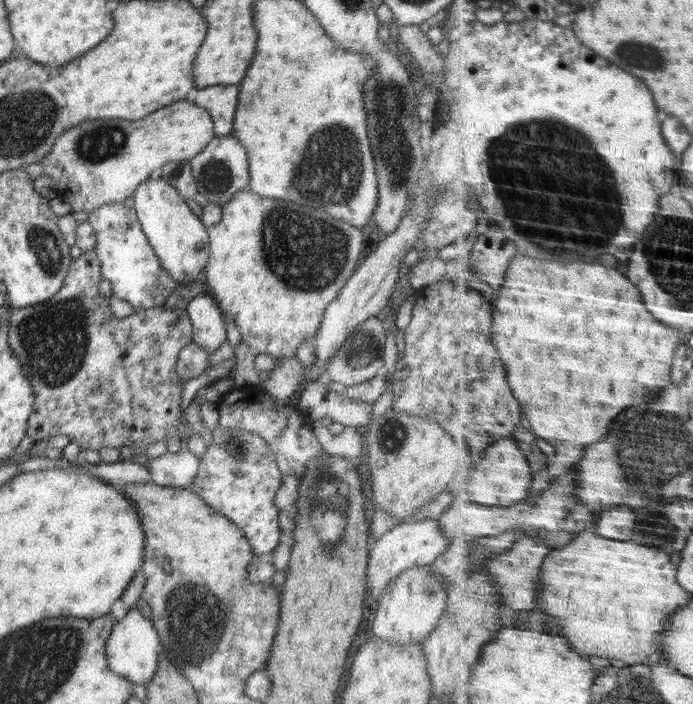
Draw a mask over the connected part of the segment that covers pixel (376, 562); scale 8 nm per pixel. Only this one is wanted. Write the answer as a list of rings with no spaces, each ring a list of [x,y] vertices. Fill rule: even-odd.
[[[436,518],[395,524],[390,531],[371,541],[368,565],[365,570],[369,595],[380,599],[385,587],[389,586],[395,578],[414,566],[424,567],[434,563],[438,556],[444,554],[450,543],[450,538],[443,534]]]

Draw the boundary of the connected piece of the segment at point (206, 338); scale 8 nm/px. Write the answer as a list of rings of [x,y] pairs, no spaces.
[[[208,292],[188,300],[185,311],[192,323],[192,341],[206,352],[215,352],[227,339],[223,313]]]

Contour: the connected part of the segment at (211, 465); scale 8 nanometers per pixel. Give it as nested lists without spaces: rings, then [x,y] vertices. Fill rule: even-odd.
[[[218,424],[212,430],[212,444],[199,460],[198,474],[190,488],[214,512],[223,514],[242,529],[252,553],[259,559],[269,557],[282,533],[279,512],[274,504],[274,497],[282,484],[275,456],[260,435],[244,429],[222,429]]]

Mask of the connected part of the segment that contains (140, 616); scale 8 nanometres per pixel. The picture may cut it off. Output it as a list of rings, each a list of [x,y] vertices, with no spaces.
[[[136,607],[128,609],[126,616],[118,619],[111,628],[105,644],[108,668],[135,684],[146,685],[152,680],[158,666],[158,655],[163,645],[158,631],[148,619],[146,613]]]

